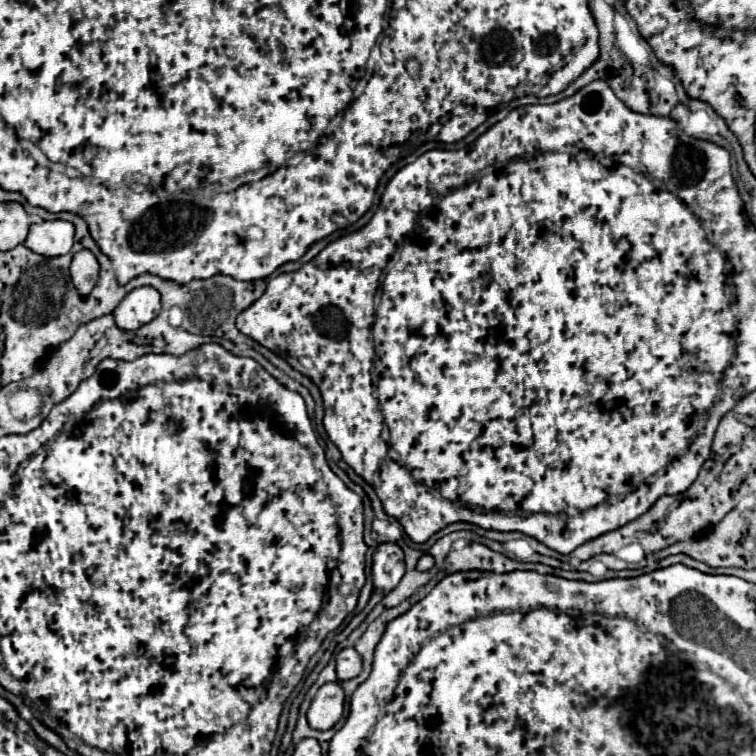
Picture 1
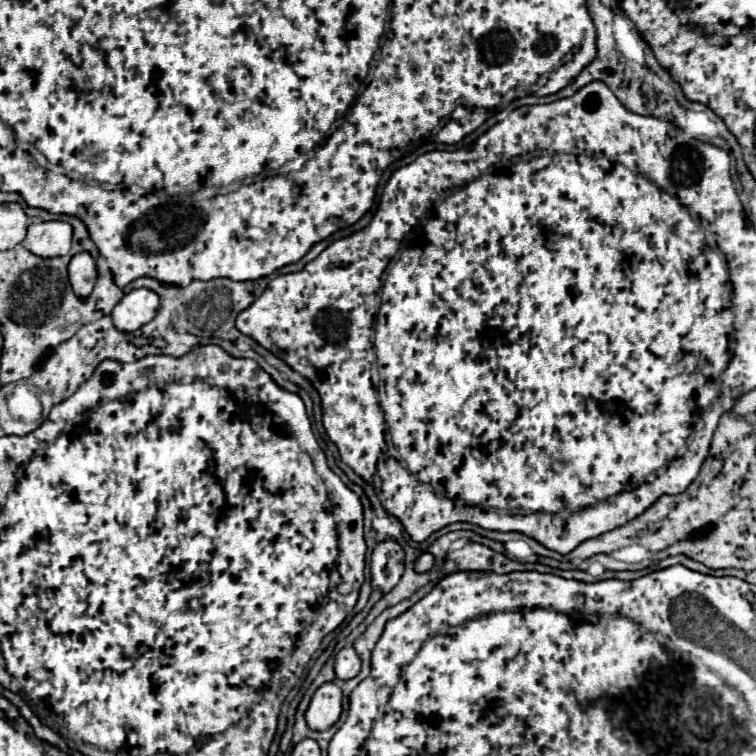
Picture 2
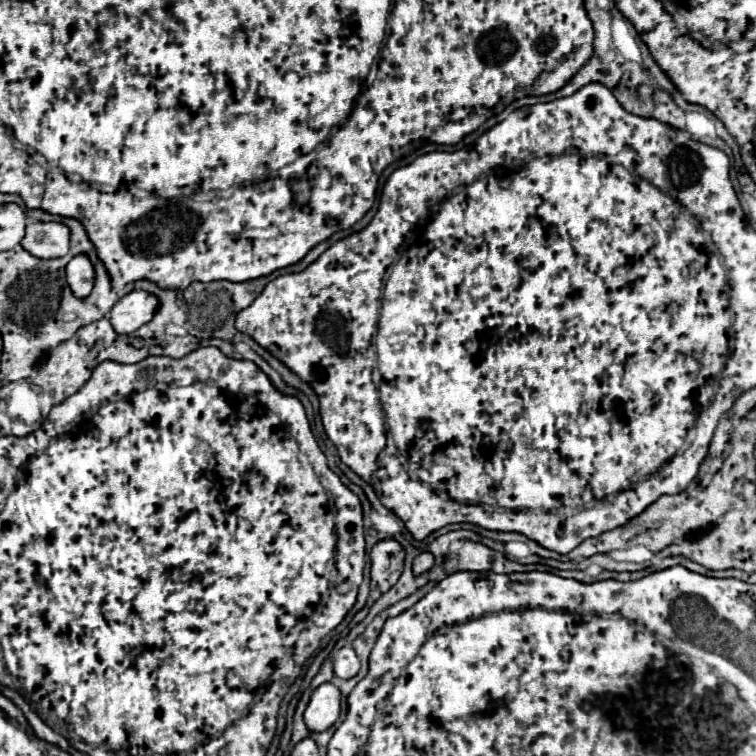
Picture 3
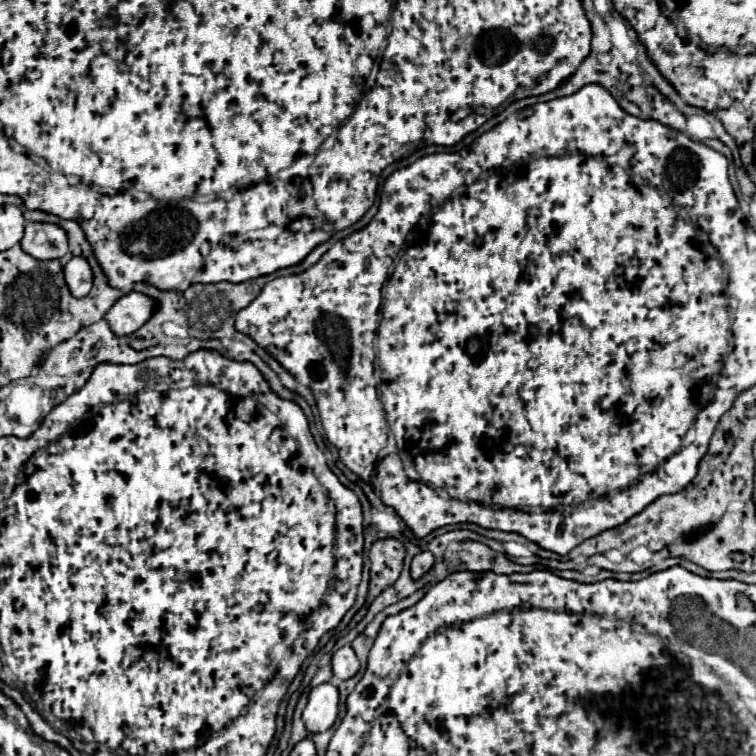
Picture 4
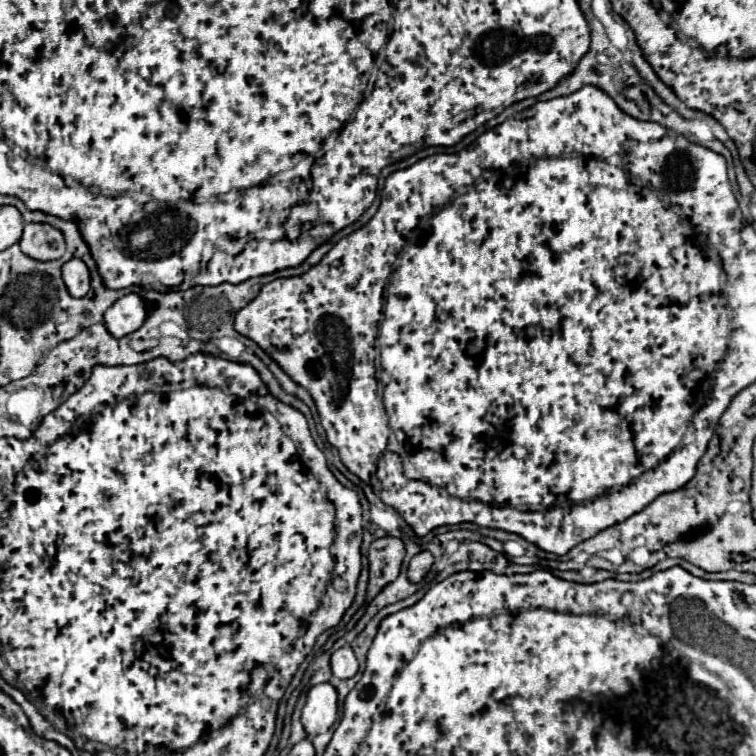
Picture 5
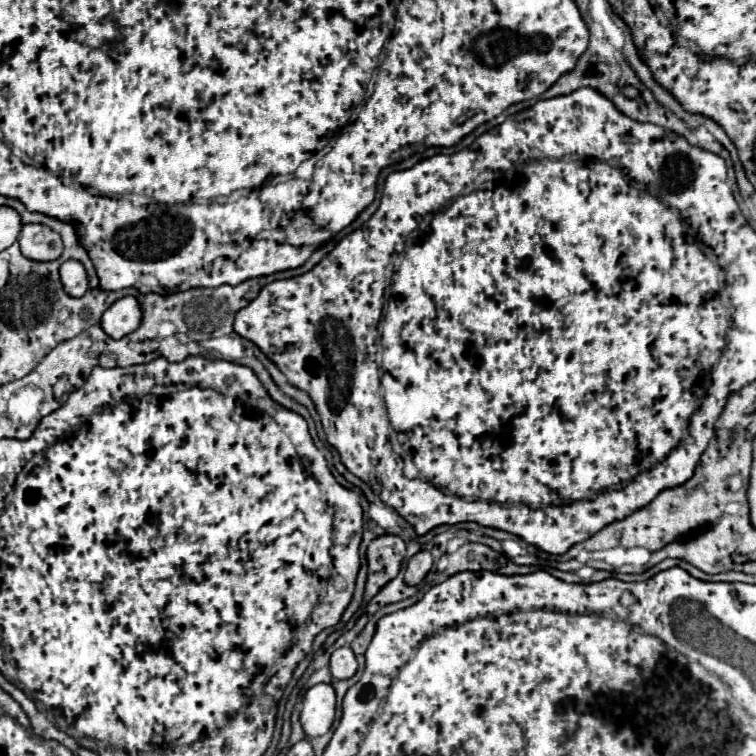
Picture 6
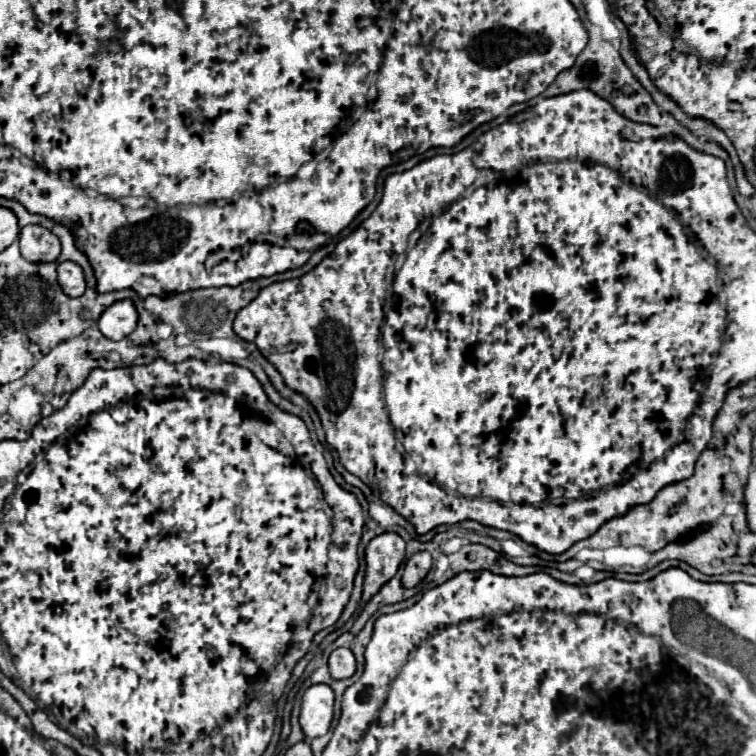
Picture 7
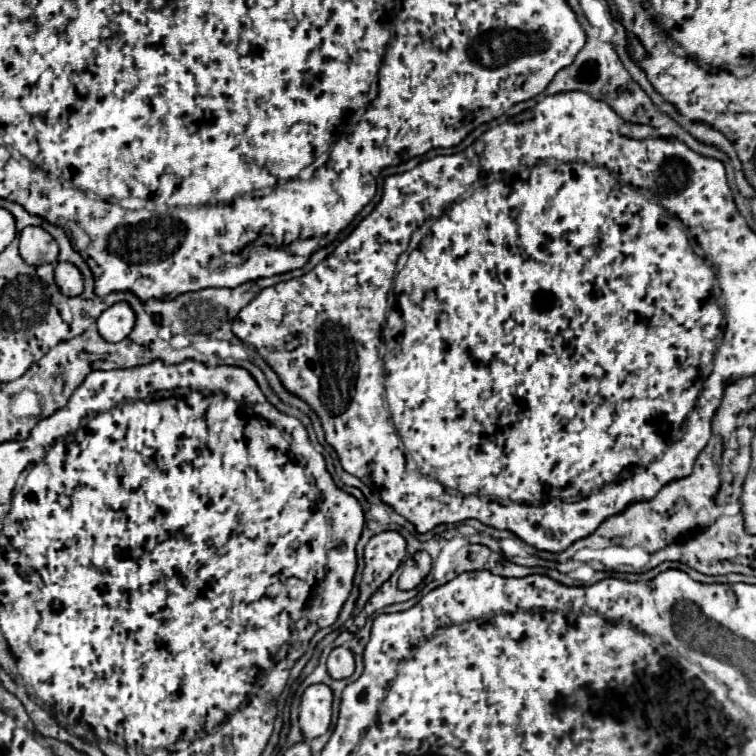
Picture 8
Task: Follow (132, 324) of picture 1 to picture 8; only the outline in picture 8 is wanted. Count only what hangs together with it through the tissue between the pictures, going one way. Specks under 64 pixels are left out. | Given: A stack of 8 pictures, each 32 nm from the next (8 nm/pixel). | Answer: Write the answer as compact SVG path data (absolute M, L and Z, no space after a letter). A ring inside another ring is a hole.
M114 304L112 308L100 314L96 326L98 326L98 334L106 342L120 342L134 328L134 312L128 304Z

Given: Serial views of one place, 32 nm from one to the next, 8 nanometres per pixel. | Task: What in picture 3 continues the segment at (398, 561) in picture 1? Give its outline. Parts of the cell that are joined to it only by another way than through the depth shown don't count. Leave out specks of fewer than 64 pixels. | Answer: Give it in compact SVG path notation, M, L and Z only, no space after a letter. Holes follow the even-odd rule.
M380 540L370 552L370 592L372 596L390 590L404 568L404 548L396 540Z

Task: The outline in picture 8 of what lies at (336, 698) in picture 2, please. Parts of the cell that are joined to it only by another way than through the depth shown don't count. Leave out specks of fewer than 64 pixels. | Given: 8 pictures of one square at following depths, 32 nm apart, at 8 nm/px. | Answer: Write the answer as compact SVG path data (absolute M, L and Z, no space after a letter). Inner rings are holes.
M312 684L302 694L300 730L306 740L322 736L332 720L332 690L326 684Z

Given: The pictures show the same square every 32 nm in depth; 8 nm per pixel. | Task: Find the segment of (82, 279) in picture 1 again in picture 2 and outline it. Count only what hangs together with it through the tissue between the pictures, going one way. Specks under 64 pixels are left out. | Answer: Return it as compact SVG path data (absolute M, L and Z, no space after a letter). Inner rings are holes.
M88 252L76 254L68 264L68 280L74 288L74 294L86 298L96 282L96 264Z

